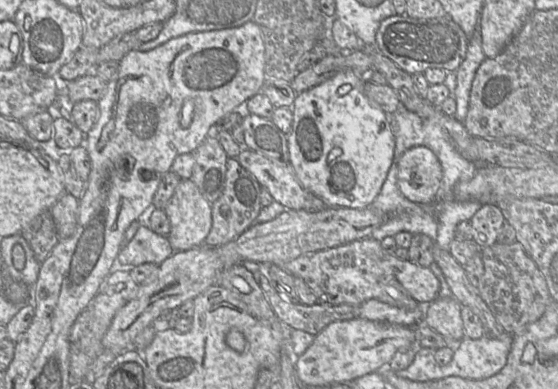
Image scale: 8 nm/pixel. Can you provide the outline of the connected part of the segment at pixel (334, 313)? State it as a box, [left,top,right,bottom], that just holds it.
[258,271,359,336]

